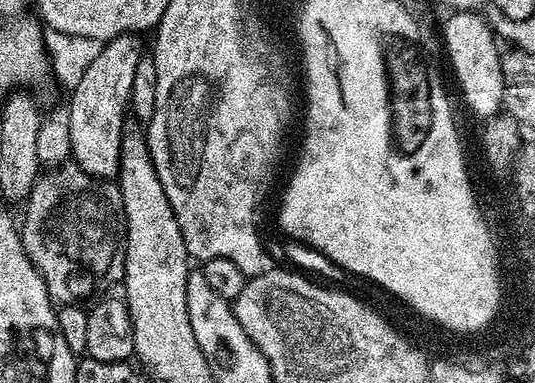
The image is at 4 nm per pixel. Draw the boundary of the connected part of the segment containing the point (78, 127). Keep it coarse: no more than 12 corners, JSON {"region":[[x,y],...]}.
{"region":[[135,33],[103,43],[66,102],[71,161],[120,173]]}

